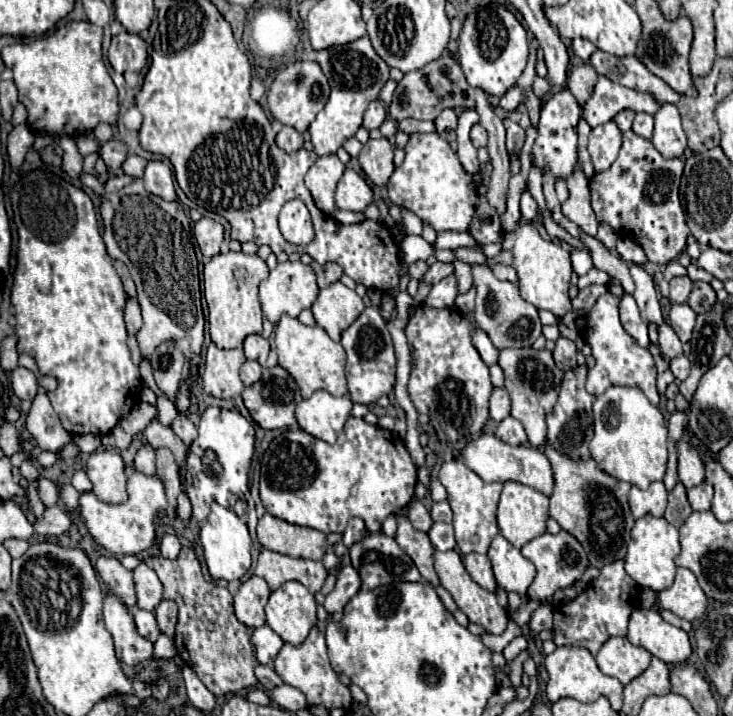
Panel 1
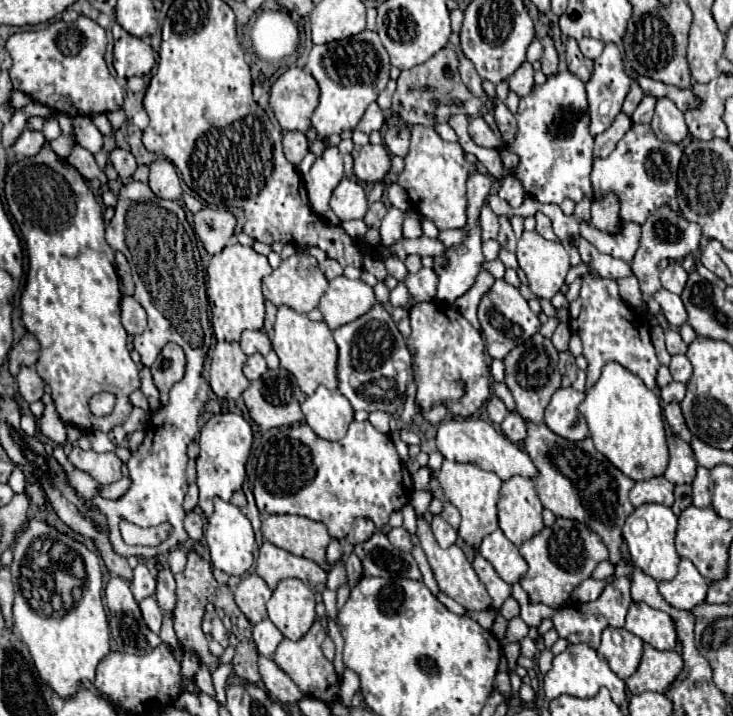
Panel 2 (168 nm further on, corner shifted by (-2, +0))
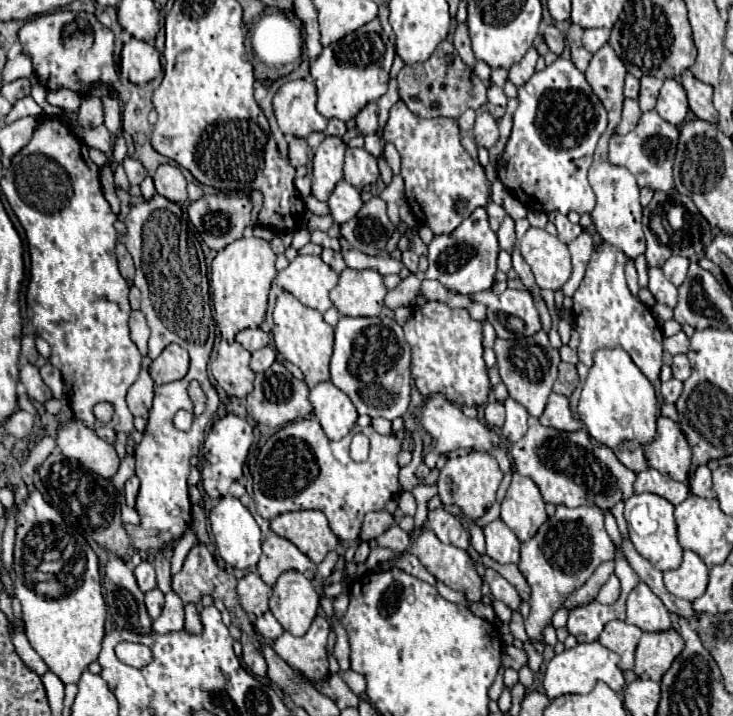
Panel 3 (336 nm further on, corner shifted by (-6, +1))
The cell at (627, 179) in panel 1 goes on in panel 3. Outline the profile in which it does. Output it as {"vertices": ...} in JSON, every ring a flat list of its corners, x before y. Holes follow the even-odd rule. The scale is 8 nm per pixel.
{"vertices":[[647,111,641,115,637,127,627,135,613,135,609,141,609,161,613,165,625,167,635,179,639,187,647,187,651,191,671,191,673,185,673,159,677,153,679,129,671,123,663,121,657,111]]}

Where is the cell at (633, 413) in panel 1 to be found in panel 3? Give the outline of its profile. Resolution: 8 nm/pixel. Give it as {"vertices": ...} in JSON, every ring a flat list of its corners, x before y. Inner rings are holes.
{"vertices":[[599,349,595,353,595,361,583,385,577,413,589,435,601,445,609,447,627,469,635,473,649,469,643,445,647,445,647,441,655,441,659,415,657,395,653,385,623,349]]}

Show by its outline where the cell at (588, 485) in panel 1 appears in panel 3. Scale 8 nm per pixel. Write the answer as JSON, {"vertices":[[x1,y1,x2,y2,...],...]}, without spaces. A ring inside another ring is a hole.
{"vertices":[[529,417,529,431,523,439,513,443,511,457,515,461,515,471,537,483,545,503,571,509,579,505,595,505,607,513,619,501,627,501,633,495,637,475,629,471,609,447,595,447,585,429,565,433,553,427,543,427,537,417]]}

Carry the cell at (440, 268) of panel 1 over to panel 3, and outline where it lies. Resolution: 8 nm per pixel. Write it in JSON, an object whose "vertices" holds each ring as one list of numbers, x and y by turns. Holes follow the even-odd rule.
{"vertices":[[409,275,407,279,403,279,395,289,391,289,385,295,385,307,397,309,403,305,411,305,421,295,421,283,423,281,417,275]]}

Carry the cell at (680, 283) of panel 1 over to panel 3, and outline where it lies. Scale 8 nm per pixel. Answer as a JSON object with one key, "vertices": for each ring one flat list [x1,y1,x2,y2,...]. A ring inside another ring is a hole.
{"vertices":[[671,257,671,259,667,259,667,263,663,265,665,277,667,277,675,287,679,287,679,285,685,281,687,269,689,269,689,259,687,259,687,257]]}

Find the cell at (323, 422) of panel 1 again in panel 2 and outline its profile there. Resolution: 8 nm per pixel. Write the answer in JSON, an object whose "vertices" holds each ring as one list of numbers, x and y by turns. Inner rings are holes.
{"vertices":[[319,386,315,394,307,396,301,410,313,432,325,440,341,440,353,422,353,408,347,398,325,386]]}

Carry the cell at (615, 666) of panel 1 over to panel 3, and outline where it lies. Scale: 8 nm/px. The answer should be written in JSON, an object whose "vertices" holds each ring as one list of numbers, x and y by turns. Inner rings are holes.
{"vertices":[[609,621,599,635,599,643,619,655,619,669,629,671,633,669,635,661,635,647,641,637,641,629,629,625,625,621]]}

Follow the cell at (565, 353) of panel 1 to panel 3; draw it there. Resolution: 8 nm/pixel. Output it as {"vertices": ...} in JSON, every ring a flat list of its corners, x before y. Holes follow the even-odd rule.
{"vertices":[[561,361,561,363,559,363,559,377,557,377,557,381,555,381,553,391,569,397,569,395,573,393,573,389,577,387,577,383,579,383,577,367,571,365,571,363,567,363,567,361]]}

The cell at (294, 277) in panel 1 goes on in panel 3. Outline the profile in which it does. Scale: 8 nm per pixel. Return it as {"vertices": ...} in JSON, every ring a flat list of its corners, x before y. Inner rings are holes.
{"vertices":[[297,255,287,269,279,271,275,283,279,289,295,295,303,305,327,311,331,307,329,291,337,285,339,275,315,255]]}

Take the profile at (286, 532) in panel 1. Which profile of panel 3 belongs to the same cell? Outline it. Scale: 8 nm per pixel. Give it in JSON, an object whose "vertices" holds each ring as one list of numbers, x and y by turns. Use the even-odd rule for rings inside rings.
{"vertices":[[291,511,271,519,271,529,299,547,311,561,321,563,339,545,321,511]]}

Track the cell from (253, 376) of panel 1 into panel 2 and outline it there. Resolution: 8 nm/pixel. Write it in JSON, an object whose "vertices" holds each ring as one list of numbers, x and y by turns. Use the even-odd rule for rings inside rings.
{"vertices":[[251,354,251,356,247,356,247,362,245,362,245,366,243,366,243,372,245,372,245,376,247,376,249,380,259,378,261,374,267,372,265,358,263,358,261,354]]}

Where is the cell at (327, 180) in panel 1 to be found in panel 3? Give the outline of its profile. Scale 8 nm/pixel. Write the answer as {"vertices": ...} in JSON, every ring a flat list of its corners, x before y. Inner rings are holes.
{"vertices":[[327,137,313,155,313,197,327,201,331,189,343,179,343,155,347,145,339,137]]}

